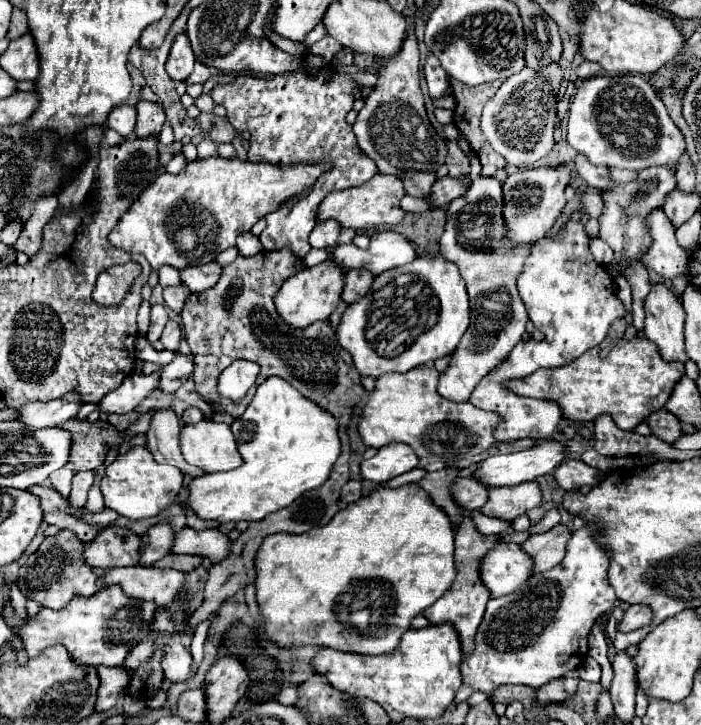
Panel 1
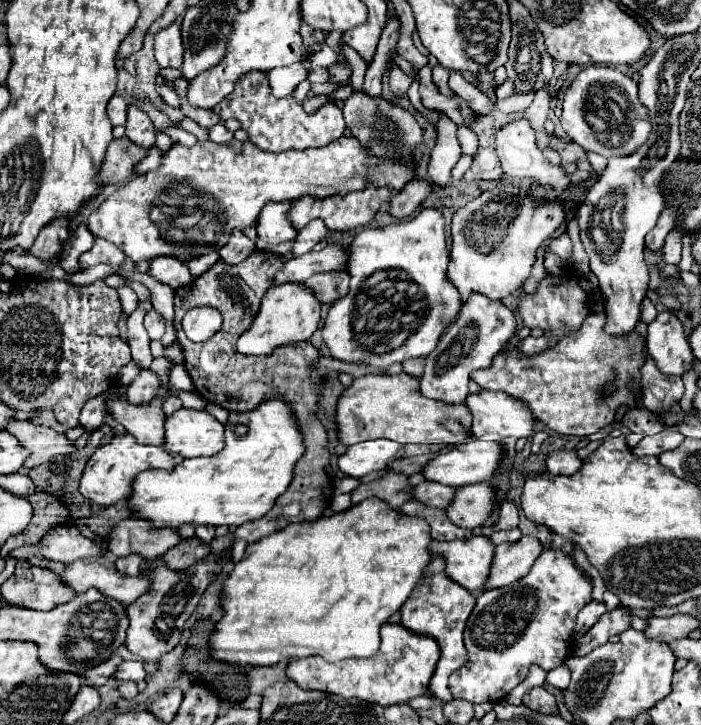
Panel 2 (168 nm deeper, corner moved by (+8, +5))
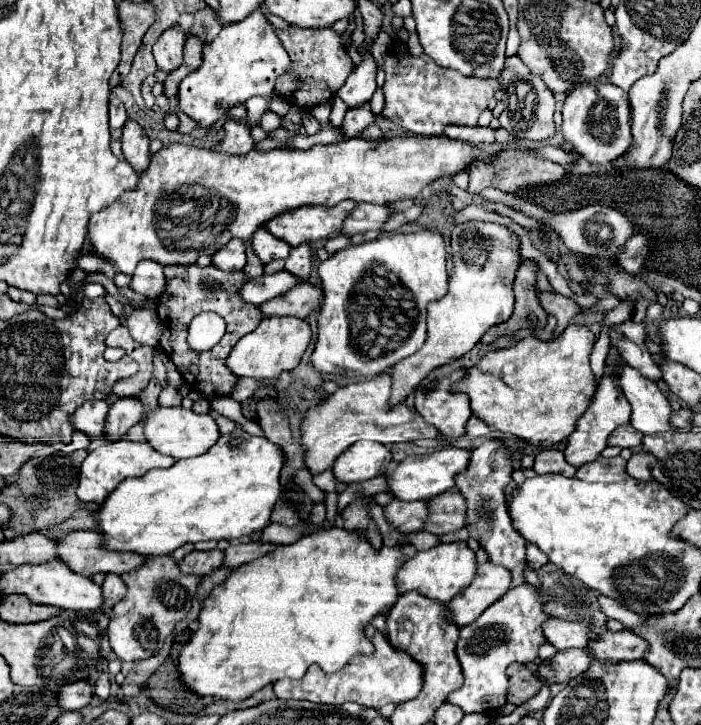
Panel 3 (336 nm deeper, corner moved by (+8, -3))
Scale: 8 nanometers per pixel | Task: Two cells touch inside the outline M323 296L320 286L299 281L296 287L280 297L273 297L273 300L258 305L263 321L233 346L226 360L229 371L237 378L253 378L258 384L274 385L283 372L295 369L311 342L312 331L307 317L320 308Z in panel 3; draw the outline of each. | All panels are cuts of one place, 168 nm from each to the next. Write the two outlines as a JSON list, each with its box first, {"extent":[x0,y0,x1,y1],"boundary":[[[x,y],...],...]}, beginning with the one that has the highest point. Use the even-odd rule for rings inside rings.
[{"extent":[258,281,323,320],"boundary":[[[299,281],[296,287],[282,293],[280,297],[273,297],[273,300],[258,306],[264,318],[276,316],[307,320],[308,316],[320,308],[323,296],[320,286]]]},{"extent":[226,317,311,385],"boundary":[[[267,317],[254,331],[241,337],[229,353],[226,366],[237,378],[253,378],[258,384],[274,385],[283,372],[295,369],[311,342],[308,321],[296,317]]]}]

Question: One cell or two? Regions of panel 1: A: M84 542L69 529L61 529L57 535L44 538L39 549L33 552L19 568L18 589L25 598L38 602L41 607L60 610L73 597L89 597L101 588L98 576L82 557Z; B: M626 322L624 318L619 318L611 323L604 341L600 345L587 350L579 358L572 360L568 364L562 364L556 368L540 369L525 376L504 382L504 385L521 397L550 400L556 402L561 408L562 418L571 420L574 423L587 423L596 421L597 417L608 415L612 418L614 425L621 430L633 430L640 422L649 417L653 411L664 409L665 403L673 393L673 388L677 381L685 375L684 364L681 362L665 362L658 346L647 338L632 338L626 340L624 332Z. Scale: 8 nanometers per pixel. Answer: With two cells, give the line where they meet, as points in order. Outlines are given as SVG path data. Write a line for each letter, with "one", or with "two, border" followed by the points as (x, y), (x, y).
A: one
B: one

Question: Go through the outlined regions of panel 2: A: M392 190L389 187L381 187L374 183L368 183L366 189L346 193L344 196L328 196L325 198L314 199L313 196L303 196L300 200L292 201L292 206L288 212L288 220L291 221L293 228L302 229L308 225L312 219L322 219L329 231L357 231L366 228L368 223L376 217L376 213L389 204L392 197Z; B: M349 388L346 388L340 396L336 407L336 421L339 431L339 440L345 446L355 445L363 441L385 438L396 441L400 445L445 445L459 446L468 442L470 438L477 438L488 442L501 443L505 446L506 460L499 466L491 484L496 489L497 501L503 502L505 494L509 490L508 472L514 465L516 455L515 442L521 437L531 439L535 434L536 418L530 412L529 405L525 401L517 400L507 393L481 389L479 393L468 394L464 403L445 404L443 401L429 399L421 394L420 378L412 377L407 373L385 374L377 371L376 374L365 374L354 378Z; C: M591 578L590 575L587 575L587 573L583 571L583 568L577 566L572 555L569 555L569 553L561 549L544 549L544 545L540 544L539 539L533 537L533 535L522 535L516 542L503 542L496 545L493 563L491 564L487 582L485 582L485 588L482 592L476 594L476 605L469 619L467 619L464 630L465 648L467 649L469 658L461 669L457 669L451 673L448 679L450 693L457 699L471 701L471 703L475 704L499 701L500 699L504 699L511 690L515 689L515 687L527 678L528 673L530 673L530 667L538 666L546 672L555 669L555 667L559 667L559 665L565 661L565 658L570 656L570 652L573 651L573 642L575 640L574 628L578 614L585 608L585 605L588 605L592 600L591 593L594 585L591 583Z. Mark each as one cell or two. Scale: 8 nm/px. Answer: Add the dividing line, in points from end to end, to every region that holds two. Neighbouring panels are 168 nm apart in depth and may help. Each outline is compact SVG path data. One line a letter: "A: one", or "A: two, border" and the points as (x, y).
A: one
B: two, border (463, 404), (471, 414), (471, 428), (469, 431), (472, 437)
C: two, border (544, 549), (521, 578), (505, 586), (484, 589)

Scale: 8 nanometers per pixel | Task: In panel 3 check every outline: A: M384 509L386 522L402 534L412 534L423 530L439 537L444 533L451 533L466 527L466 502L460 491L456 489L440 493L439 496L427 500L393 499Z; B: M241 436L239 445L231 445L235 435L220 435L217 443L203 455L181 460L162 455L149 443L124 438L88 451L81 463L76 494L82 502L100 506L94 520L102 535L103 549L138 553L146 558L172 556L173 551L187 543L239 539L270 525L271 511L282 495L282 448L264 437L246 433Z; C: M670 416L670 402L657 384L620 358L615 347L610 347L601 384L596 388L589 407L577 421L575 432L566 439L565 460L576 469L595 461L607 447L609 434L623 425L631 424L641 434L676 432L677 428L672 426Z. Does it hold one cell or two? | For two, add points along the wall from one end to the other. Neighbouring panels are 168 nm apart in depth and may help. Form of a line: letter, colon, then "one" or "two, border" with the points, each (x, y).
A: two, border (426, 500), (428, 514), (423, 523), (423, 529)
B: two, border (176, 460), (171, 466), (152, 469), (140, 476), (125, 478), (104, 499), (100, 506)
C: two, border (620, 358), (614, 364), (615, 382), (631, 407), (630, 423)

